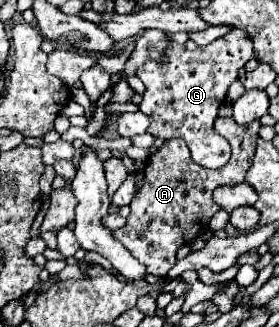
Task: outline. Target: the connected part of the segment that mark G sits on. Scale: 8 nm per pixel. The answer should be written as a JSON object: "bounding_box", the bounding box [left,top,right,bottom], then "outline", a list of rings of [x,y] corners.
{"bounding_box":[135,30,253,168],"outline":[[[231,30],[207,46],[197,46],[191,40],[187,44],[169,44],[161,60],[147,60],[135,72],[145,84],[139,110],[151,118],[147,132],[163,140],[183,138],[191,150],[193,162],[205,168],[223,168],[231,156],[231,146],[213,130],[213,122],[217,120],[227,88],[237,80],[239,68],[243,68],[253,56],[251,40],[239,30]]]}

